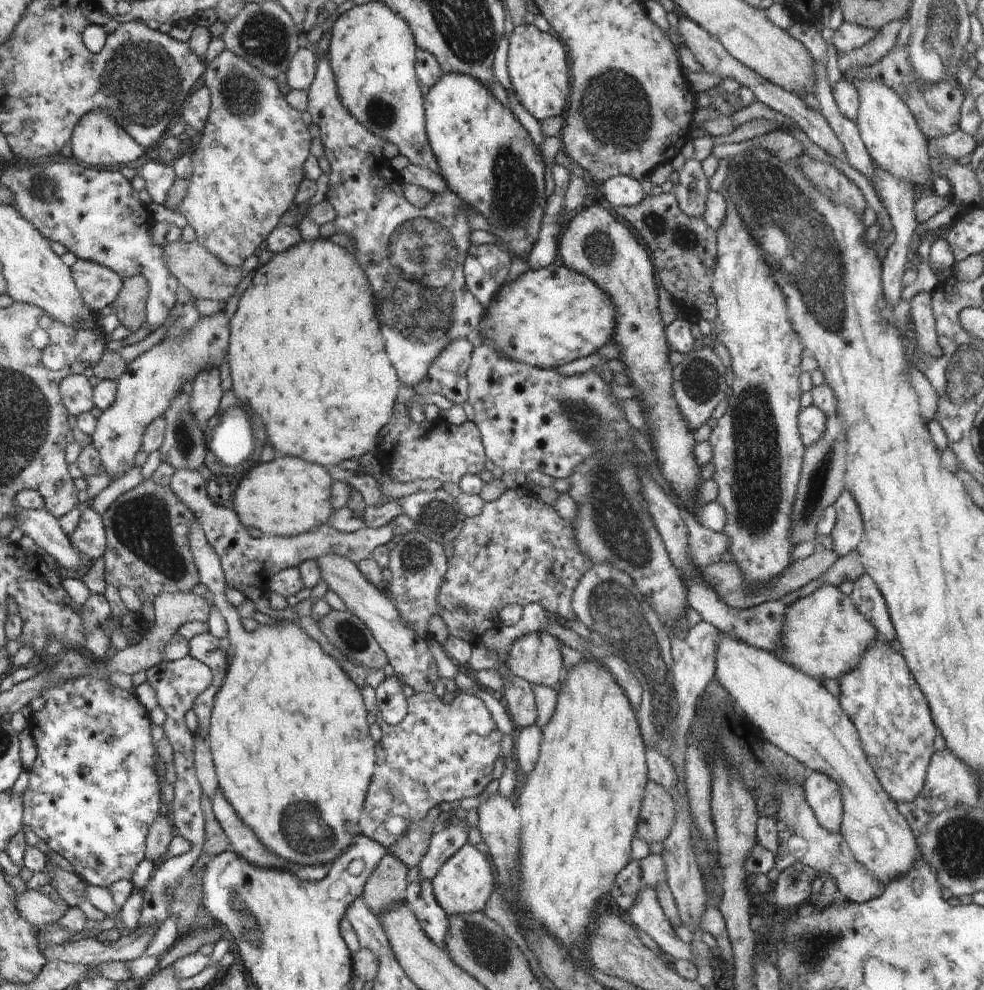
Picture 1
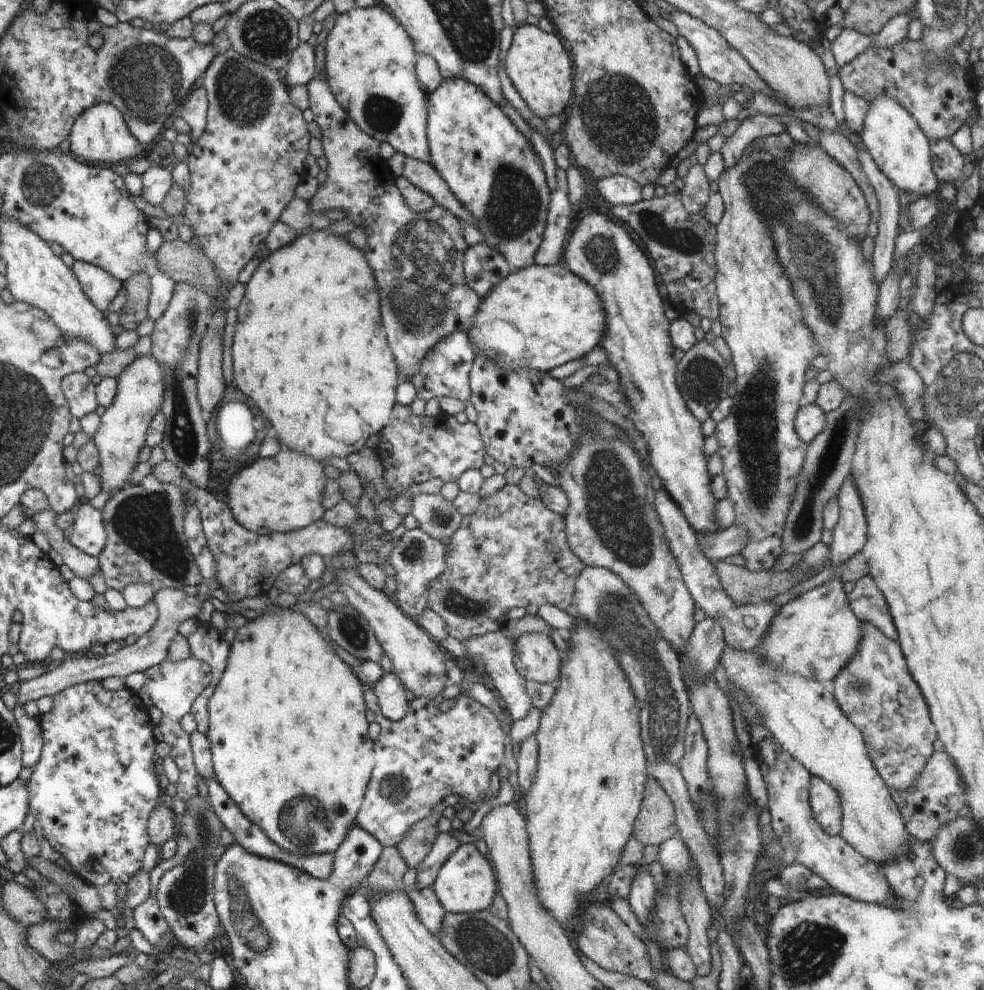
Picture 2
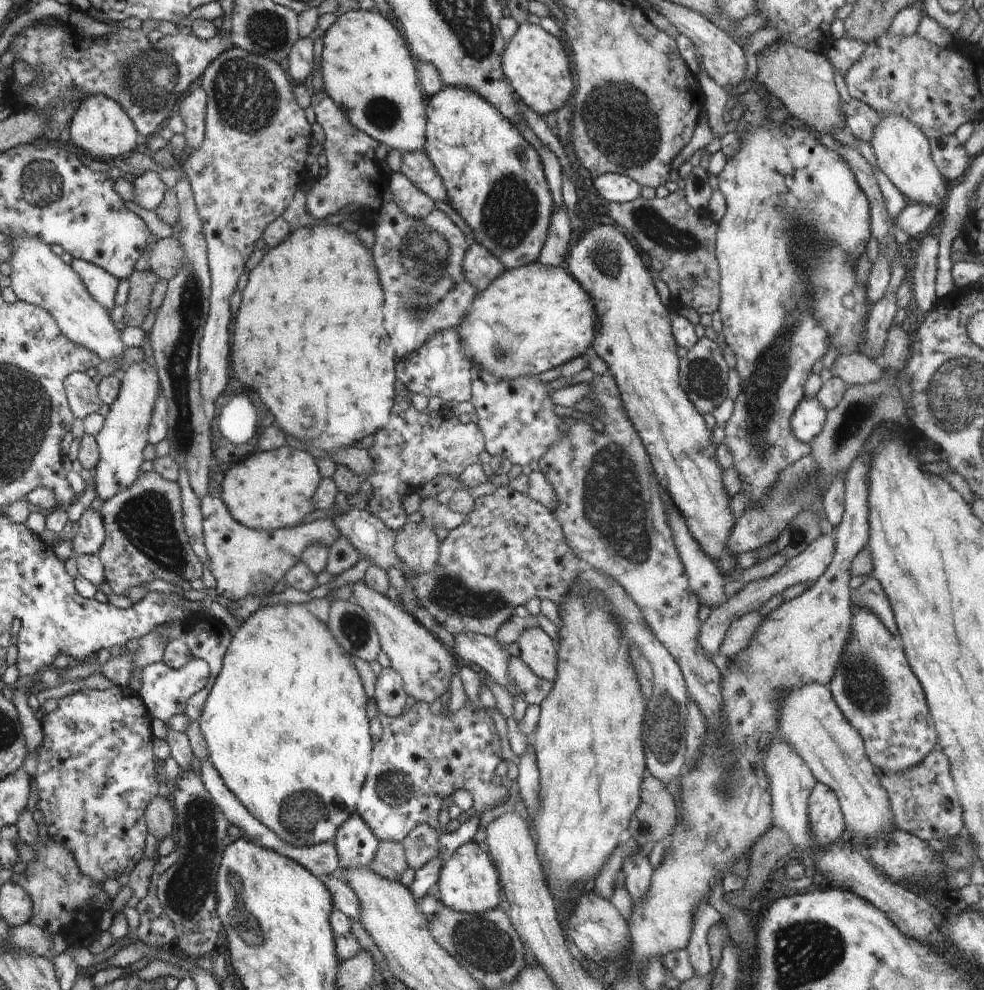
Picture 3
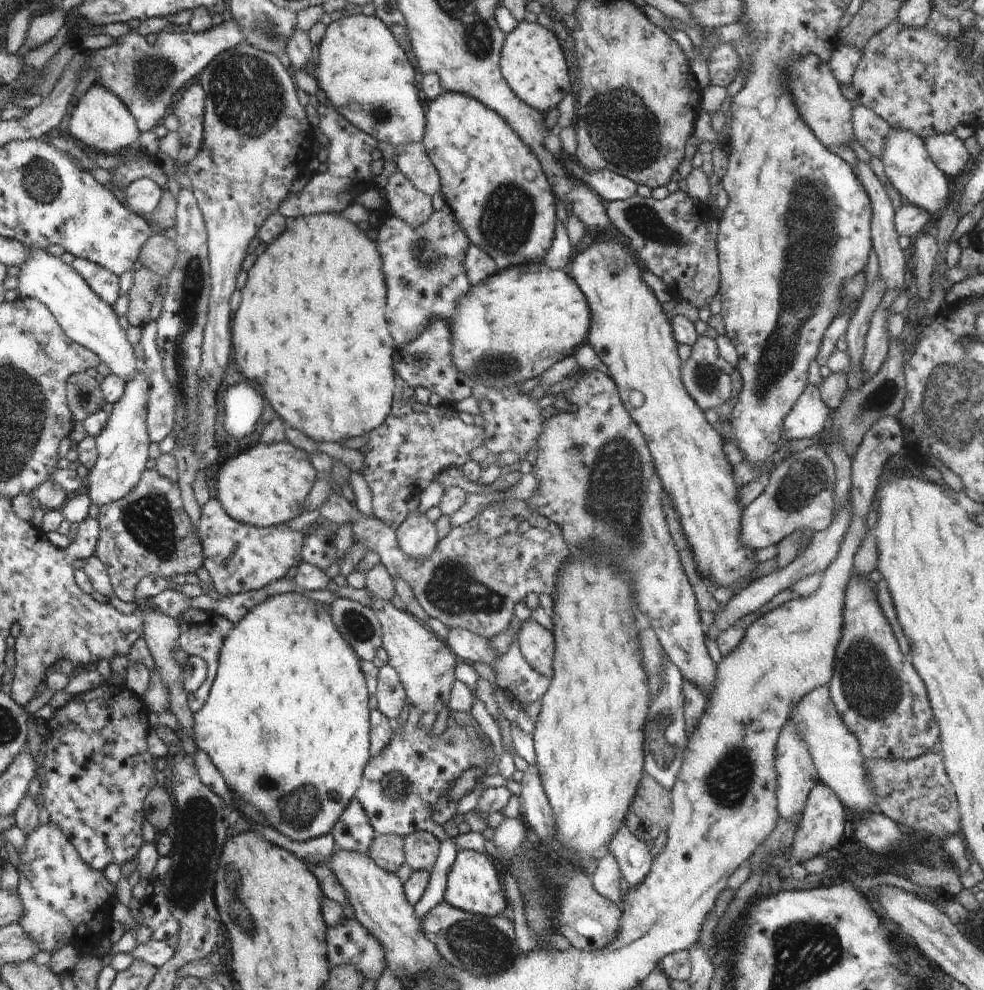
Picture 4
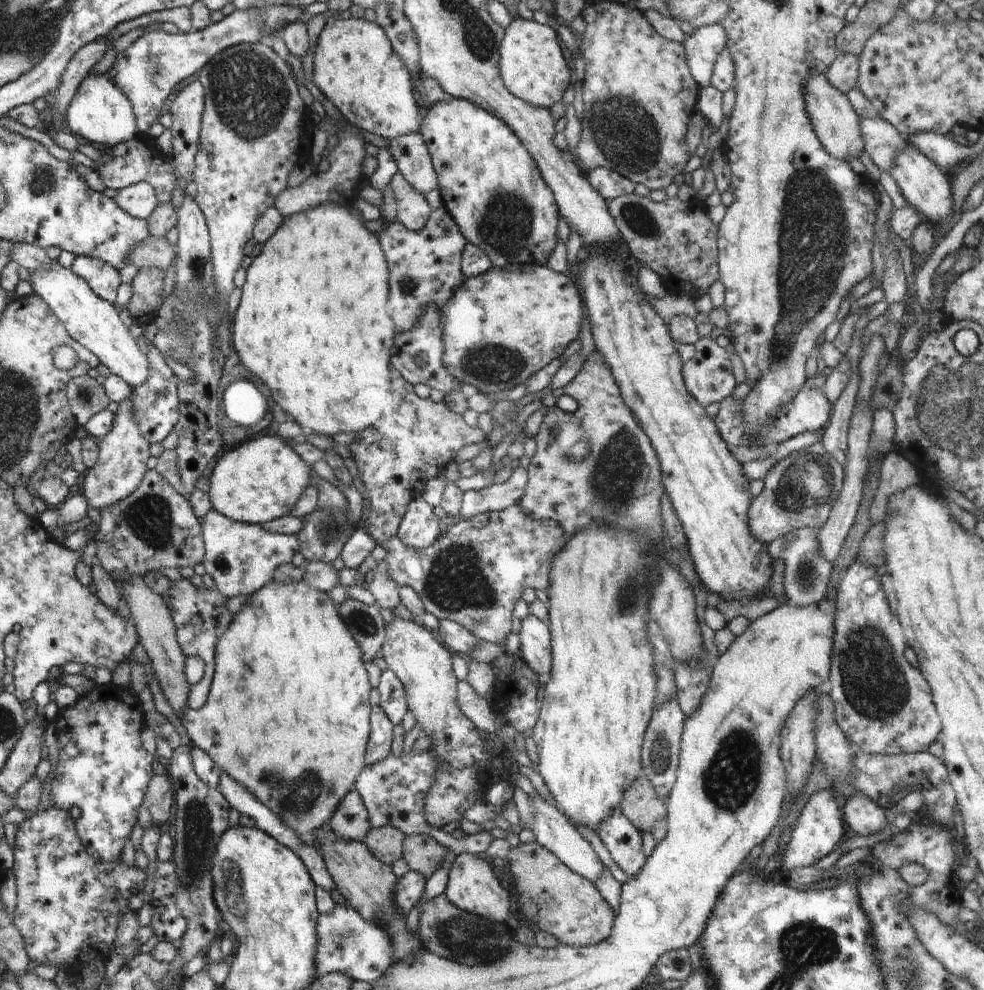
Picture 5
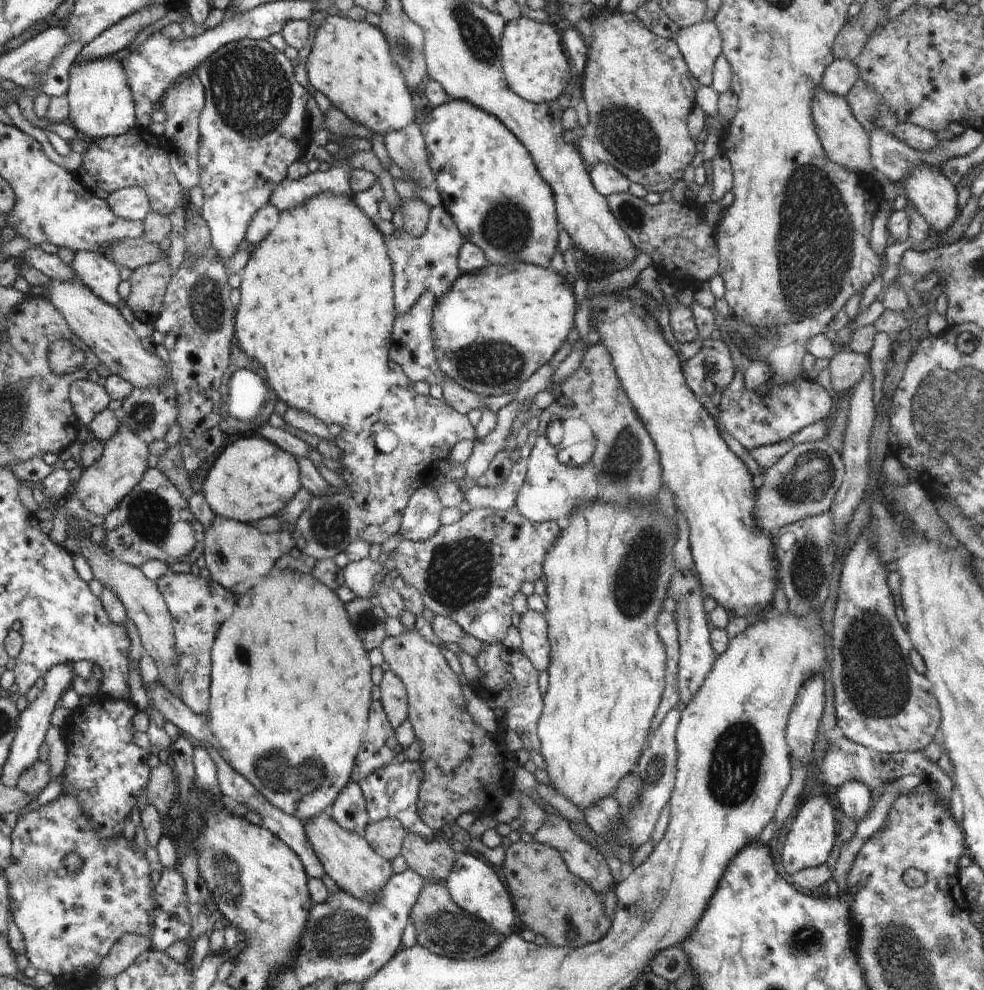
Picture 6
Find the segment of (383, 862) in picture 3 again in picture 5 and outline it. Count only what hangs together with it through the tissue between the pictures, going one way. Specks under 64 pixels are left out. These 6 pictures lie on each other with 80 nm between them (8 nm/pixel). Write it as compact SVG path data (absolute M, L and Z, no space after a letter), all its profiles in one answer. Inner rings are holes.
M392 825L380 828L372 827L363 843L374 858L393 866L403 856L404 837L405 834Z

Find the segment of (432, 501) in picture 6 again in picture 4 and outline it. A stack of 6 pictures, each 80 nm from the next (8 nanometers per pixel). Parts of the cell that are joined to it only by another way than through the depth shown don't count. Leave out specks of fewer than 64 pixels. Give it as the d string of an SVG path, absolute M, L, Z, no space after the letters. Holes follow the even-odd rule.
M418 508L410 511L395 531L398 546L413 559L428 558L438 544L436 525Z

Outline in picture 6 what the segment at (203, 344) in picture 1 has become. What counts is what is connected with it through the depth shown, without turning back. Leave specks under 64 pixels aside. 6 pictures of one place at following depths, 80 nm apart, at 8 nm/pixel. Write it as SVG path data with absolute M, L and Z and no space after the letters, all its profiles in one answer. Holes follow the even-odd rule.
M121 423L117 433L107 441L103 441L101 457L89 467L85 467L80 480L76 484L74 496L82 503L85 512L96 516L110 514L120 501L142 480L149 467L147 463L150 450L148 445L125 423Z

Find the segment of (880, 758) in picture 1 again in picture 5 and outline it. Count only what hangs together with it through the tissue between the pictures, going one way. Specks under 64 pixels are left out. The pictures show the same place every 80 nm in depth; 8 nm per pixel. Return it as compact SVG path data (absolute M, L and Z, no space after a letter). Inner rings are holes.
M856 559L844 572L836 598L829 672L832 688L829 695L834 703L833 715L840 730L852 744L867 753L897 755L927 751L941 734L941 718L934 706L928 681L904 657L906 637L899 620L890 612L885 590L882 590L881 576L876 573L876 568Z

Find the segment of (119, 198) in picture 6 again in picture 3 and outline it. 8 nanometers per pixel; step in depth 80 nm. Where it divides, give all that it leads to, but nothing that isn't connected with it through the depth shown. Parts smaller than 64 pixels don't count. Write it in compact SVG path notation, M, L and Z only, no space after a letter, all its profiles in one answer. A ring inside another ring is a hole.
M146 171L133 182L133 201L146 210L155 210L164 200L167 190L158 173Z

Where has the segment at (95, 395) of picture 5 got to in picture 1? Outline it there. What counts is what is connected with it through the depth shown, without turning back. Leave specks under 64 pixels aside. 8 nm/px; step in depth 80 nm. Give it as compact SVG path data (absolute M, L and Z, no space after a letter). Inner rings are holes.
M71 375L59 383L59 394L66 411L76 417L89 413L94 408L93 388L88 379L81 375Z

